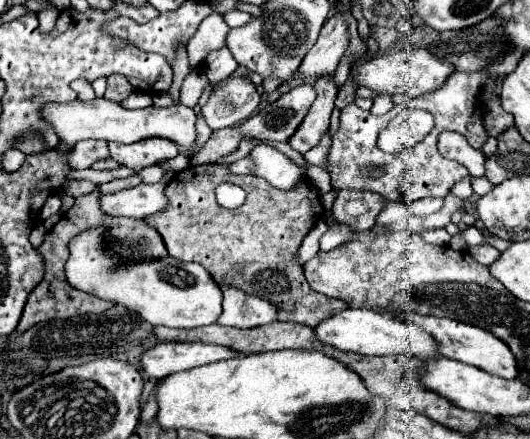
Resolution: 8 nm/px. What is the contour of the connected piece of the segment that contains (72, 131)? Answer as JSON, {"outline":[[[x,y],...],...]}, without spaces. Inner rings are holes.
{"outline":[[[107,99],[93,101],[73,101],[73,103],[47,103],[43,107],[43,119],[49,121],[61,143],[75,145],[83,139],[103,139],[103,141],[119,141],[119,143],[137,143],[151,137],[163,137],[173,141],[177,147],[193,157],[197,153],[197,131],[195,131],[195,111],[181,103],[171,107],[147,107],[147,109],[125,109],[119,103]]]}

